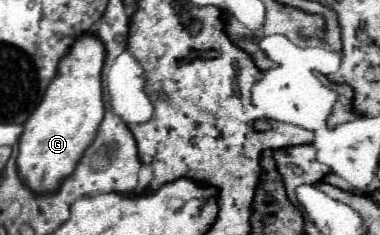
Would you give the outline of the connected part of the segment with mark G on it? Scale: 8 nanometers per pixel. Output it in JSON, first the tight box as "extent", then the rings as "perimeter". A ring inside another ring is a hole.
{"extent":[17,32,105,194],"perimeter":[[[85,32],[77,36],[69,52],[61,58],[57,76],[51,80],[41,104],[25,122],[25,130],[19,138],[17,168],[33,192],[45,194],[57,190],[61,178],[75,170],[81,154],[89,142],[93,142],[97,126],[105,114],[101,90],[101,68],[105,56],[105,46],[95,34]]]}

